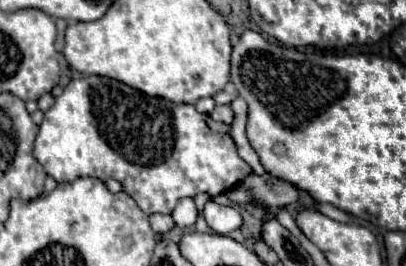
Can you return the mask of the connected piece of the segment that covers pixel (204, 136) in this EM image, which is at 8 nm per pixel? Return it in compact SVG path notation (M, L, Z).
M83 76L65 86L63 94L45 112L33 154L45 172L57 182L73 182L81 176L99 178L103 182L109 178L119 180L123 190L147 214L171 214L181 198L195 198L201 192L221 194L231 190L251 172L251 166L237 154L227 124L211 120L209 114L197 112L191 104L147 98L139 90L105 76Z

